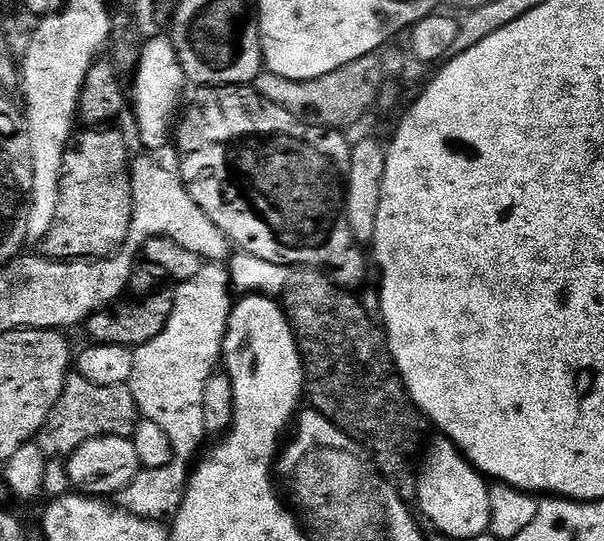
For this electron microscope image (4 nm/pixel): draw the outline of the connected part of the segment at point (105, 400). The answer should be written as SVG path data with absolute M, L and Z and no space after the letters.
M72 372L69 373L68 382L64 385L58 404L52 409L52 414L48 418L46 434L52 437L52 442L61 450L61 455L67 456L82 444L86 444L86 440L110 436L131 438L141 420L141 412L127 385L90 384L90 380Z

